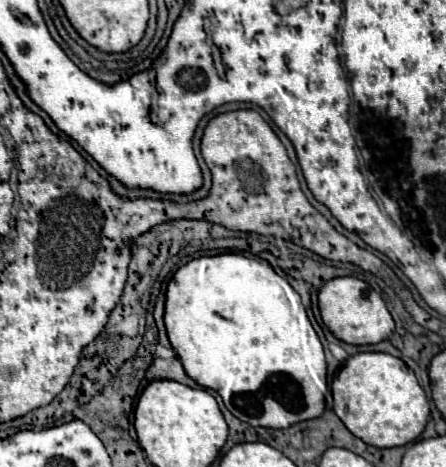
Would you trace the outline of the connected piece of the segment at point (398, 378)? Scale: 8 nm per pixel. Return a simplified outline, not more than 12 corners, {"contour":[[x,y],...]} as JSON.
{"contour":[[360,352],[334,412],[374,448],[414,442],[430,406],[396,356]]}

